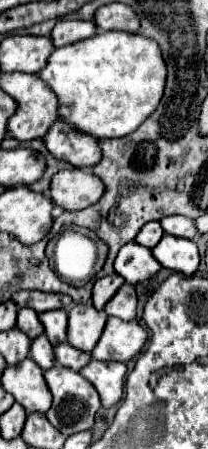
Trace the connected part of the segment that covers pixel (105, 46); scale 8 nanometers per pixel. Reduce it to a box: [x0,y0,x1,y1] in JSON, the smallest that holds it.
[39,31,167,139]

